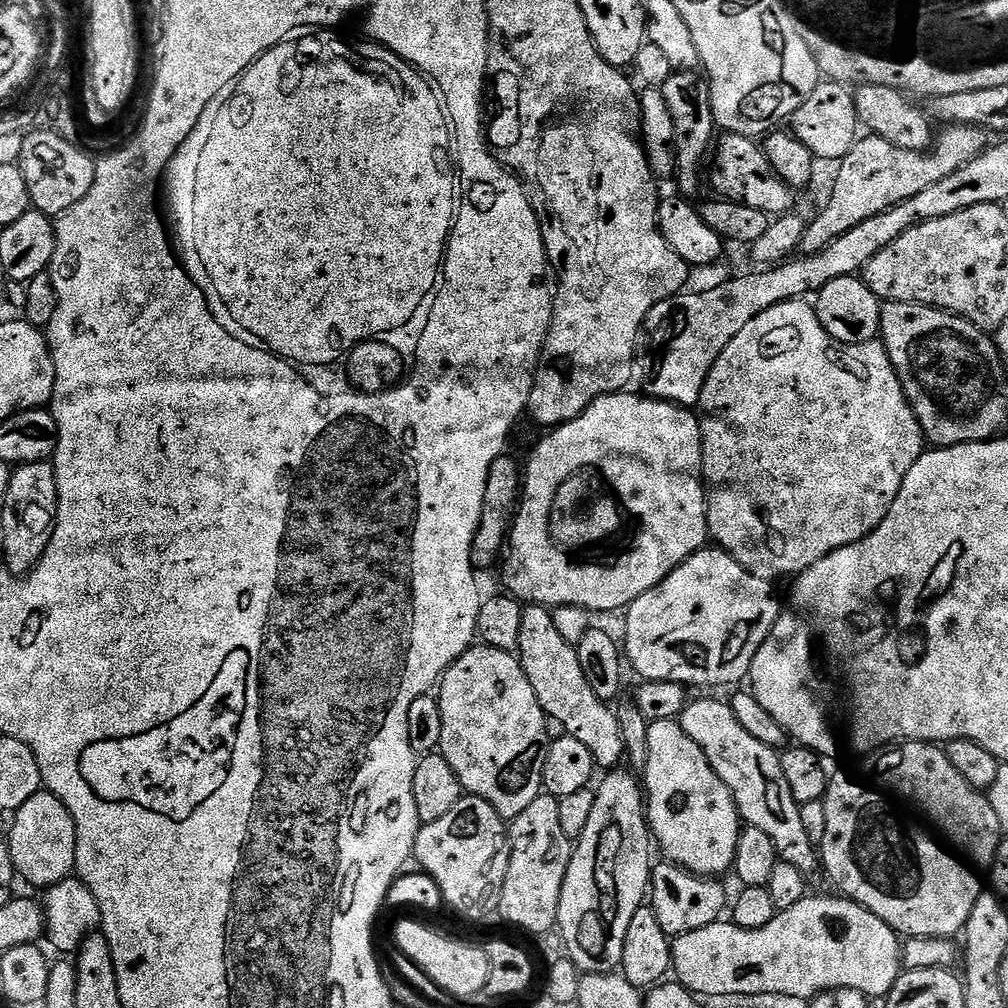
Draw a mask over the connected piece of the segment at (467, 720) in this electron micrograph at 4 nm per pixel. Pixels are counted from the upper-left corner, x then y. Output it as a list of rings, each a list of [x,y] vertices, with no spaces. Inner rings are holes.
[[[483,642],[477,643],[475,646],[467,648],[445,670],[438,685],[438,699],[440,701],[440,709],[442,710],[442,742],[438,749],[439,755],[444,756],[446,762],[450,762],[450,770],[454,770],[454,774],[458,774],[460,787],[467,795],[477,796],[486,802],[490,802],[490,806],[494,806],[494,810],[498,810],[498,814],[506,822],[515,820],[518,814],[522,814],[522,810],[526,810],[526,806],[530,806],[530,802],[534,802],[534,798],[542,795],[544,767],[546,766],[546,754],[548,753],[548,745],[550,743],[550,735],[548,736],[550,721],[544,715],[542,706],[534,694],[534,686],[530,686],[530,678],[526,678],[519,659],[511,652],[503,652],[497,648],[490,648]]]

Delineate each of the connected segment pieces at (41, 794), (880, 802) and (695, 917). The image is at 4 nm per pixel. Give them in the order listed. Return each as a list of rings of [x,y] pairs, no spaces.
[[[41,790],[31,796],[11,817],[12,832],[7,833],[12,864],[21,881],[39,890],[69,879],[76,867],[76,823],[66,806],[53,792]]]
[[[917,740],[897,742],[875,754],[869,755],[861,764],[853,768],[844,768],[841,772],[831,773],[828,789],[824,795],[824,809],[826,810],[826,838],[818,845],[818,856],[822,861],[822,868],[828,871],[828,876],[837,884],[839,891],[847,899],[860,904],[870,910],[878,918],[882,918],[901,937],[928,940],[948,940],[963,933],[968,925],[970,914],[978,902],[978,898],[986,891],[986,873],[996,863],[996,852],[1000,848],[1002,833],[998,826],[998,814],[994,814],[994,806],[990,806],[987,795],[979,792],[958,769],[951,764],[947,751],[935,744],[923,744]]]
[[[660,862],[653,867],[650,881],[650,906],[654,914],[658,914],[658,922],[662,930],[670,938],[690,934],[690,930],[702,930],[702,926],[710,926],[725,915],[730,896],[724,893],[721,881],[716,878],[695,876],[677,864]]]

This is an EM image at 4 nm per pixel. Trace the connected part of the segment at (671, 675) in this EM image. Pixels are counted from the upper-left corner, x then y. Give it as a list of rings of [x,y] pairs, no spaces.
[[[705,546],[701,548],[699,552],[695,552],[693,556],[688,556],[686,558],[686,562],[682,562],[682,566],[678,566],[668,575],[667,578],[664,579],[664,581],[662,581],[662,583],[660,583],[658,586],[654,586],[654,590],[646,590],[646,594],[642,594],[642,598],[638,598],[633,602],[633,604],[628,605],[626,609],[626,615],[628,615],[628,617],[626,617],[624,620],[624,640],[622,636],[623,655],[626,657],[627,663],[630,665],[630,668],[630,663],[632,663],[632,668],[637,672],[638,675],[640,675],[639,679],[641,681],[657,680],[658,682],[674,682],[675,684],[682,684],[685,686],[691,686],[691,684],[693,684],[693,686],[696,688],[720,688],[723,686],[723,684],[736,684],[739,682],[739,680],[747,681],[752,670],[754,654],[758,654],[758,650],[762,646],[762,642],[766,642],[766,638],[770,634],[770,630],[774,630],[774,626],[778,622],[778,618],[780,617],[780,613],[782,611],[782,600],[779,600],[779,598],[776,597],[776,592],[772,588],[775,588],[773,581],[763,580],[762,578],[758,578],[754,574],[750,574],[750,570],[743,568],[741,564],[739,564],[738,561],[733,558],[733,556],[731,556],[731,554],[725,552],[723,548],[719,546]]]

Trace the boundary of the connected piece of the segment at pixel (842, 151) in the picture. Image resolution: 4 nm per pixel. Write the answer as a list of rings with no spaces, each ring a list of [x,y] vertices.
[[[822,82],[810,94],[802,106],[790,117],[791,131],[805,144],[815,156],[817,161],[833,160],[839,162],[846,154],[850,154],[856,145],[858,133],[862,125],[856,116],[856,98],[853,89],[846,84],[835,82]]]

